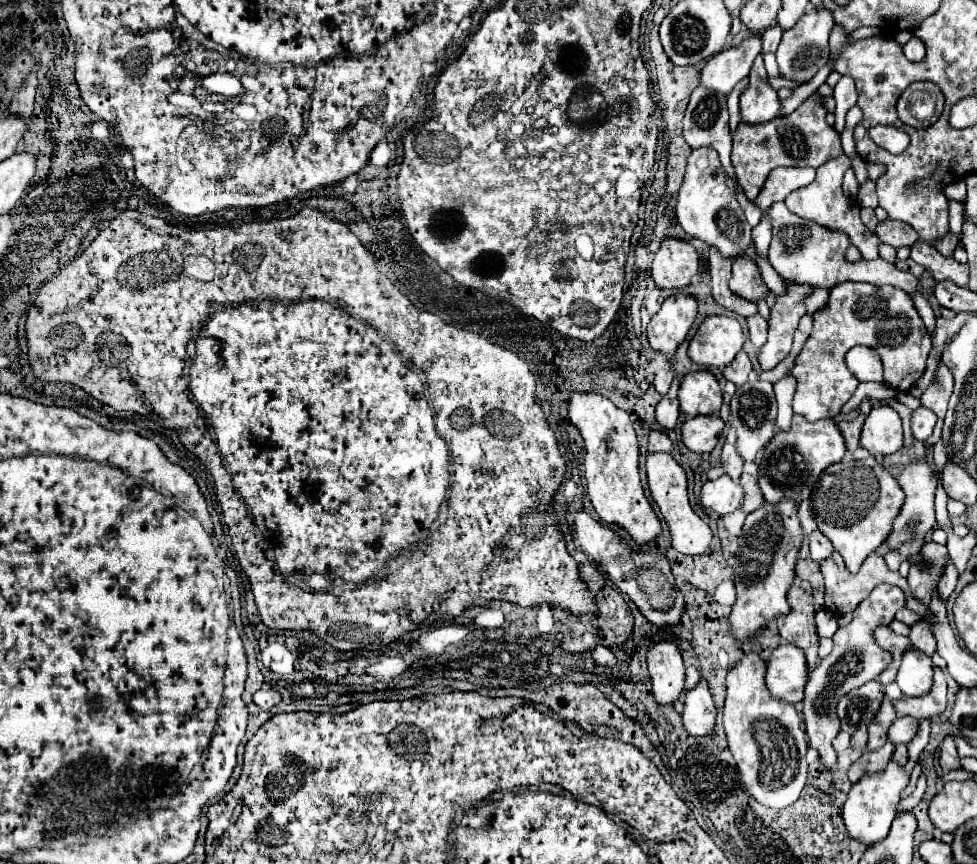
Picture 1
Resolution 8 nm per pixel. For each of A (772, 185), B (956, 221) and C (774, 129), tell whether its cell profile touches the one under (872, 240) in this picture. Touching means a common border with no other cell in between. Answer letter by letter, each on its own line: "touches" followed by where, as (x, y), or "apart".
A: touches (801, 187)
B: apart
C: touches (830, 159)

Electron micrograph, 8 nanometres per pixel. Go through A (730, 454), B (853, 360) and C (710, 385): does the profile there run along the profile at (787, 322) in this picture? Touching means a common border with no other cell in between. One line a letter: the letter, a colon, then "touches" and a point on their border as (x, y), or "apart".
A: apart
B: apart
C: apart

